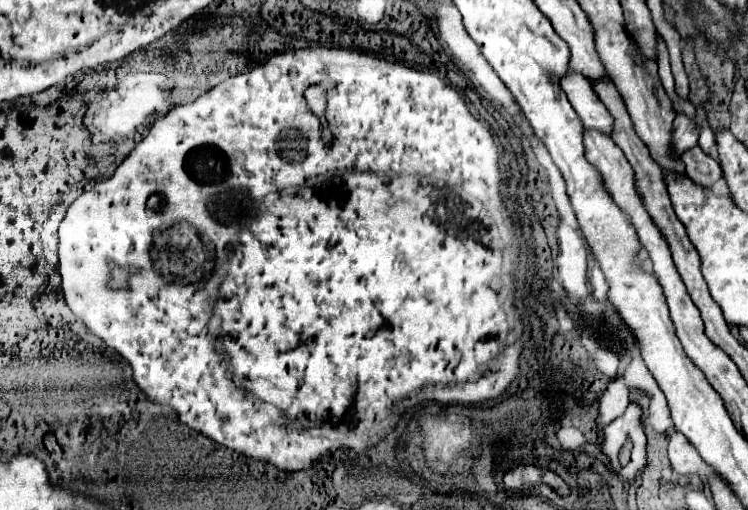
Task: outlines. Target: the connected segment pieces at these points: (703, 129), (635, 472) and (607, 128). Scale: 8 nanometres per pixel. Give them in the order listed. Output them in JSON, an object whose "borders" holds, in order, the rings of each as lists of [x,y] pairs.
{"borders":[[[[704,121],[704,123],[700,125],[700,141],[698,141],[698,145],[700,145],[702,149],[706,149],[706,153],[712,153],[712,155],[716,157],[716,147],[714,147],[714,131],[710,129],[708,121]]],[[[630,403],[628,409],[604,429],[602,451],[624,479],[640,479],[642,469],[646,467],[646,435],[642,417],[642,407]]],[[[570,71],[562,79],[562,89],[568,95],[568,101],[572,103],[586,129],[596,129],[608,137],[612,135],[614,119],[594,93],[592,83],[586,77],[578,75],[576,71]]]]}

